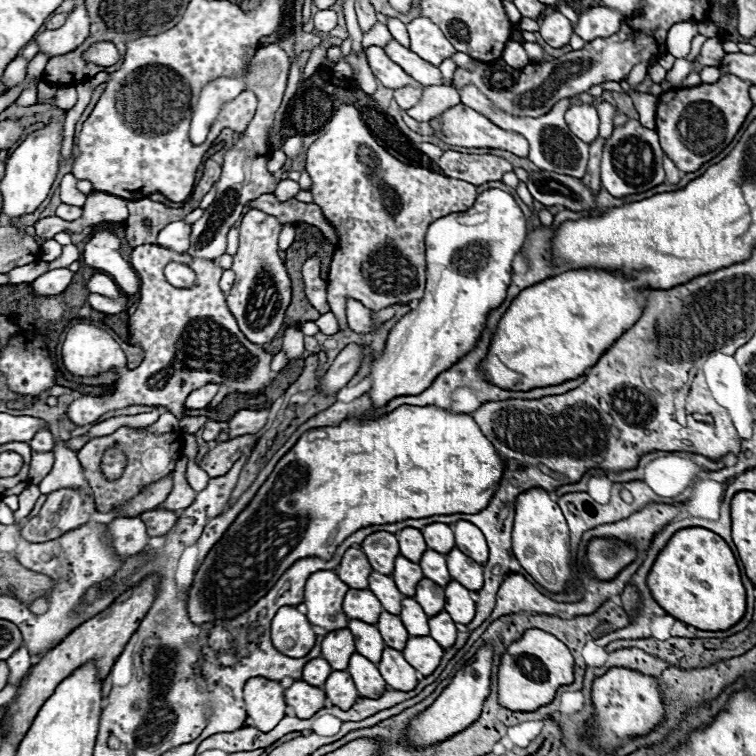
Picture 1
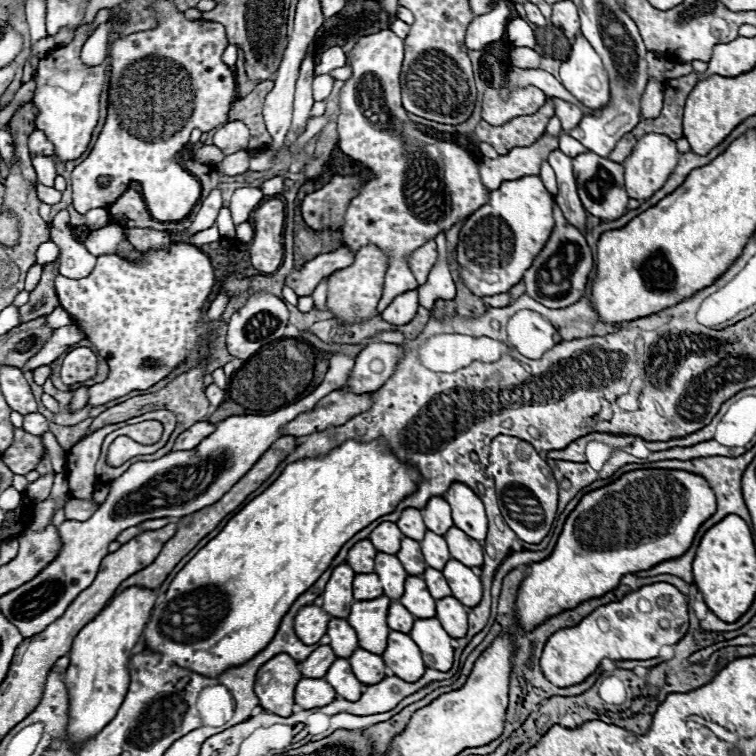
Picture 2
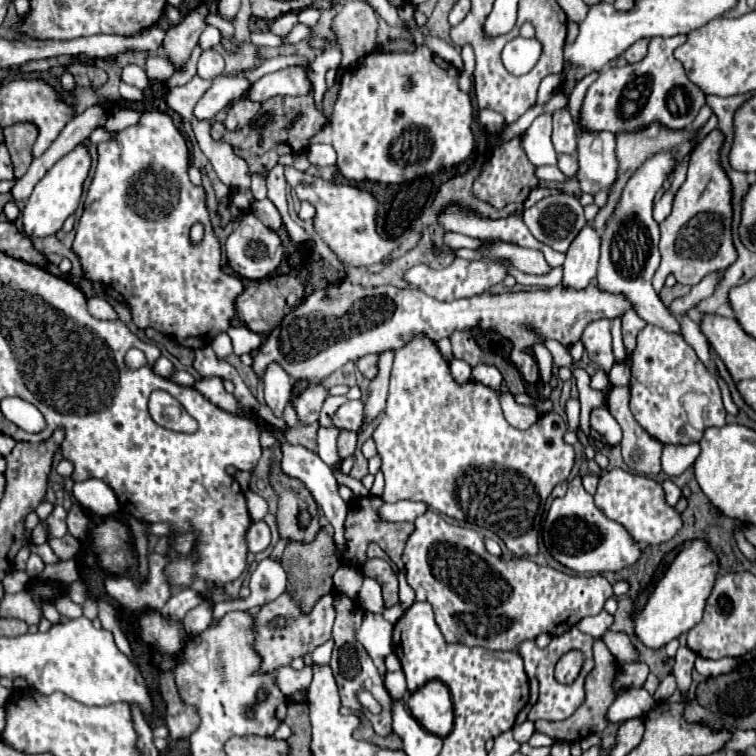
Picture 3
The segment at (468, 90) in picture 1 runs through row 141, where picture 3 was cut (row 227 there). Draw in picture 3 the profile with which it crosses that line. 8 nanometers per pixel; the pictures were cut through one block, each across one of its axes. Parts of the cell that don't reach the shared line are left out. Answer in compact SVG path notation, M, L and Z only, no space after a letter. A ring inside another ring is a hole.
M572 194L548 196L534 204L532 208L522 210L522 220L536 240L548 244L558 252L566 252L578 230L584 226L586 218L582 206ZM540 214L540 228L538 228Z

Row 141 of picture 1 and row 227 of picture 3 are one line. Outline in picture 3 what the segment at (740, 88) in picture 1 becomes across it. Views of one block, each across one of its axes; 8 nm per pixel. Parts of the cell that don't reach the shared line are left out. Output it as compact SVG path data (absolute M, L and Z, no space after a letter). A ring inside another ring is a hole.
M714 128L690 152L686 182L674 196L670 216L660 222L662 262L652 278L656 292L660 292L668 274L674 274L680 284L694 286L706 274L728 268L738 258L732 242L732 184L720 164L722 144L724 136Z

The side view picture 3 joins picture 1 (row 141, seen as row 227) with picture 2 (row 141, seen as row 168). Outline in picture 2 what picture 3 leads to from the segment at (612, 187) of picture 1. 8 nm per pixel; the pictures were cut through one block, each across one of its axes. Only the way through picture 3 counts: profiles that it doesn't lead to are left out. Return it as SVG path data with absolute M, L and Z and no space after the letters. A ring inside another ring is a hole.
M644 134L632 154L624 160L624 184L630 198L646 200L674 170L678 162L676 144L662 134Z

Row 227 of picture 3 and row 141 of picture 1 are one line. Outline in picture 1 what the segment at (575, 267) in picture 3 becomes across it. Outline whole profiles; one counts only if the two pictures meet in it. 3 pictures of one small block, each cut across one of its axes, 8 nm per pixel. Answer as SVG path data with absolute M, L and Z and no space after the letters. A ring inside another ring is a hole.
M592 104L570 106L566 112L566 122L570 124L570 130L586 144L598 138L598 112Z

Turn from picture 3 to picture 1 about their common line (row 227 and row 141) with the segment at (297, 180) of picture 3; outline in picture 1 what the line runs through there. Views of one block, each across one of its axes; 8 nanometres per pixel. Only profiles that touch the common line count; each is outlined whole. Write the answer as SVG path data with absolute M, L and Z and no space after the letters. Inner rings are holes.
M342 104L342 105L340 105L340 106L339 106L339 107L338 107L338 108L337 108L337 109L336 109L336 110L335 110L335 111L334 111L334 114L333 114L333 116L332 116L332 117L331 117L331 120L329 120L329 121L328 121L328 123L326 123L326 125L324 125L324 127L323 127L323 129L325 129L325 131L324 131L324 132L325 132L325 135L326 135L326 137L327 137L327 140L321 140L321 141L327 141L327 142L314 142L314 144L312 144L312 146L310 146L310 148L308 148L308 150L306 150L306 170L308 170L308 174L310 174L310 178L312 178L312 186L310 186L310 192L312 192L312 196L314 196L314 204L318 204L318 206L320 206L320 208L322 208L322 212L324 212L324 216L326 216L326 218L328 218L328 222L330 222L330 224L332 224L332 226L334 226L334 228L336 228L336 232L338 232L338 240L340 240L340 242L338 242L338 246L336 246L336 252L334 252L334 256L332 256L332 266L330 266L330 274L328 274L328 302L330 302L330 308L332 308L332 314L334 314L334 316L336 316L336 320L338 320L338 324L340 324L340 326L338 326L338 330L340 330L340 332L342 332L342 330L346 330L346 328L348 328L348 322L346 322L346 300L348 300L348 298L354 298L354 300L358 300L358 302L362 302L362 304L364 304L364 306L366 306L366 308L370 308L370 310L376 310L376 312L378 312L378 310L382 310L382 308L386 308L386 306L392 306L392 304L406 304L406 302L410 302L410 300L420 300L420 298L422 298L422 296L424 296L424 284L426 284L426 274L424 274L424 272L426 272L426 248L424 248L424 236L426 236L426 230L428 230L428 226L430 226L430 224L432 224L432 222L434 222L434 220L438 220L438 218L442 218L442 216L448 216L448 214L454 214L454 212L466 212L466 208L470 208L470 204L474 204L474 200L476 200L476 196L478 196L478 194L476 194L476 186L474 186L474 184L470 184L470 182L464 182L464 180L456 180L456 178L450 178L450 176L442 176L442 174L438 174L438 172L430 172L430 170L426 170L426 168L414 168L414 166L406 166L406 164L402 164L402 162L400 162L400 160L396 160L396 158L394 158L394 156L390 156L390 154L388 154L388 152L386 152L386 150L384 150L384 148L382 148L382 146L380 146L380 144L378 144L378 142L376 142L376 140L374 140L374 136L372 136L372 132L370 132L370 130L368 130L368 126L366 126L366 124L364 124L364 120L362 120L362 116L360 116L360 112L358 112L358 109L356 109L356 108L355 108L355 107L354 107L354 106L352 106L352 105L350 105L350 104Z

